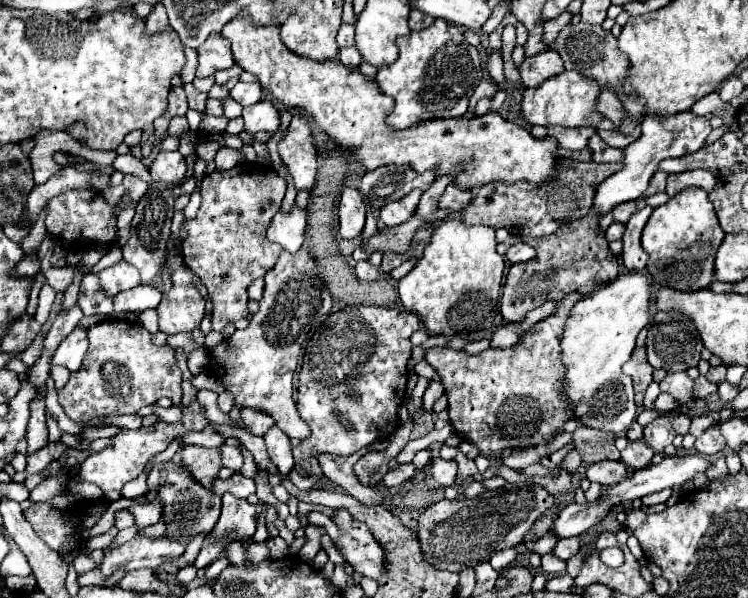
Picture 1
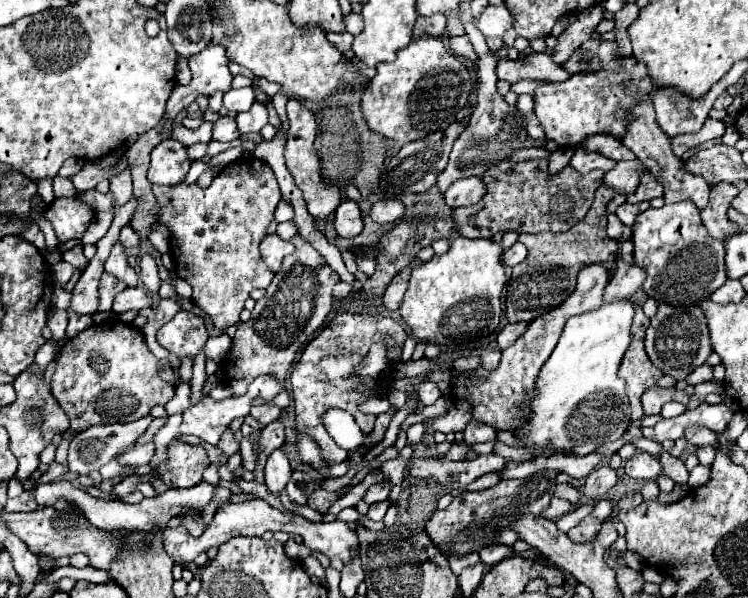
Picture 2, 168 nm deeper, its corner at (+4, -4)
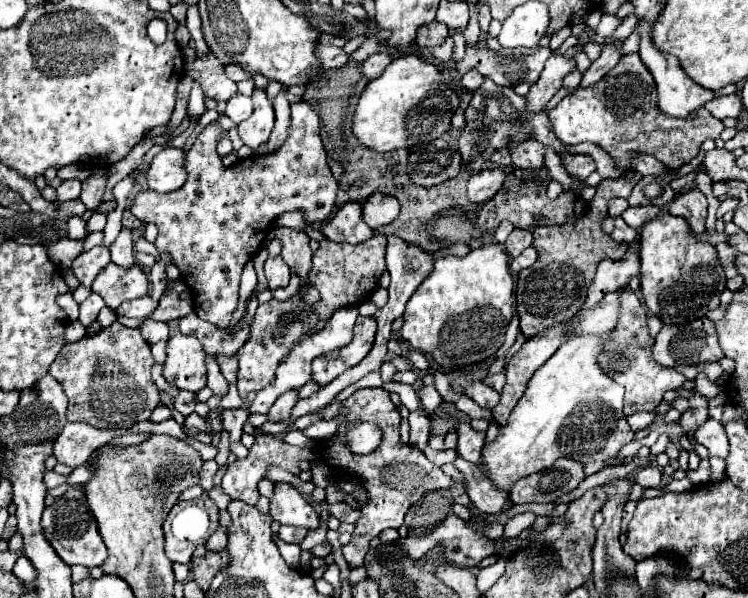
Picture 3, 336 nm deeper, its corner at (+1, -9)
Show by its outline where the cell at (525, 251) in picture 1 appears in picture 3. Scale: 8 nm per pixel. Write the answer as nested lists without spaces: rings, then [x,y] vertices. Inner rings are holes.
[[[530,246],[530,248],[526,248],[520,256],[512,258],[510,270],[512,270],[512,272],[520,272],[520,270],[524,270],[524,268],[530,268],[536,258],[538,258],[538,254],[536,254],[536,250]]]

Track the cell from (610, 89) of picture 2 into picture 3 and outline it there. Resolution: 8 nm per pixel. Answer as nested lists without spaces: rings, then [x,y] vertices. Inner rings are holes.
[[[626,54],[620,58],[618,66],[614,66],[614,70],[602,78],[602,82],[594,84],[594,86],[586,86],[586,88],[578,88],[574,90],[572,94],[564,96],[560,100],[558,106],[554,106],[550,112],[548,112],[548,118],[550,118],[550,124],[552,124],[552,130],[556,134],[556,138],[562,142],[562,144],[580,144],[580,142],[592,142],[592,144],[598,144],[602,150],[606,150],[612,160],[616,162],[616,166],[628,170],[630,166],[630,152],[642,152],[642,154],[652,154],[656,156],[664,166],[668,168],[680,168],[682,164],[688,164],[692,158],[698,156],[700,152],[700,146],[704,140],[712,138],[720,138],[724,126],[718,118],[710,116],[708,110],[700,108],[696,118],[692,120],[680,120],[680,118],[670,118],[666,114],[662,114],[656,106],[656,84],[654,84],[654,78],[652,74],[648,72],[648,68],[644,66],[644,62],[640,60],[638,54]]]

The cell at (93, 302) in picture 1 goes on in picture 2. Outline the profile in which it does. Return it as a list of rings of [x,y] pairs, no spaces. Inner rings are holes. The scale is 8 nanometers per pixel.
[[[103,273],[101,281],[99,281],[99,299],[101,299],[101,307],[99,311],[111,311],[111,303],[115,299],[117,293],[121,293],[127,285],[123,281],[119,281],[117,277],[113,277],[111,273]]]

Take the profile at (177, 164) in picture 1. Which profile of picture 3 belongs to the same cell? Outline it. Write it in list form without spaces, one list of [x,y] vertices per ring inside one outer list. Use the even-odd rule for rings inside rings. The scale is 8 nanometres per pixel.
[[[172,146],[158,152],[146,172],[148,186],[156,192],[174,192],[184,186],[186,178],[186,154]]]

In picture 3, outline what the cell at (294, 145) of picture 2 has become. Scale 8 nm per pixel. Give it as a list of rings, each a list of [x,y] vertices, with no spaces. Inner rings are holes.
[[[294,102],[291,105],[290,134],[274,154],[246,158],[224,168],[216,154],[216,145],[223,134],[218,122],[210,122],[186,154],[186,184],[168,194],[142,190],[130,208],[142,222],[156,224],[158,240],[154,246],[158,252],[170,252],[170,262],[178,266],[180,280],[192,290],[194,312],[220,328],[230,324],[238,306],[242,270],[264,246],[278,214],[308,210],[310,224],[324,222],[334,210],[338,192],[338,182],[330,172],[320,140],[318,116],[310,104]]]

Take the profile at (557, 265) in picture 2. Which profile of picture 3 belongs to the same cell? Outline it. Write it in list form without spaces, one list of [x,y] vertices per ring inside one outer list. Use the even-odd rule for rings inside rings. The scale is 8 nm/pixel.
[[[626,170],[618,180],[608,178],[596,188],[590,210],[576,222],[576,226],[538,226],[532,230],[532,246],[538,250],[538,260],[534,266],[520,272],[516,282],[516,312],[520,316],[520,330],[526,338],[532,338],[548,326],[576,314],[586,300],[586,288],[594,278],[596,266],[606,258],[626,254],[628,246],[616,244],[606,232],[602,232],[602,222],[608,216],[608,202],[612,198],[630,196],[636,184],[638,174]]]

